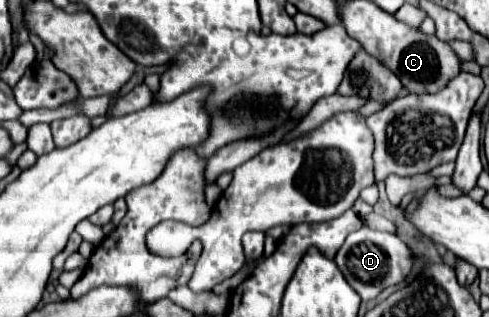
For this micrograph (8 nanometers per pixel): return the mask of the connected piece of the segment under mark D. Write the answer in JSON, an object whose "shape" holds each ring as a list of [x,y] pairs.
{"shape":[[[369,226],[353,232],[335,256],[335,264],[343,272],[345,280],[363,300],[373,300],[381,290],[401,282],[411,272],[411,250],[401,238],[389,232],[379,232]]]}

